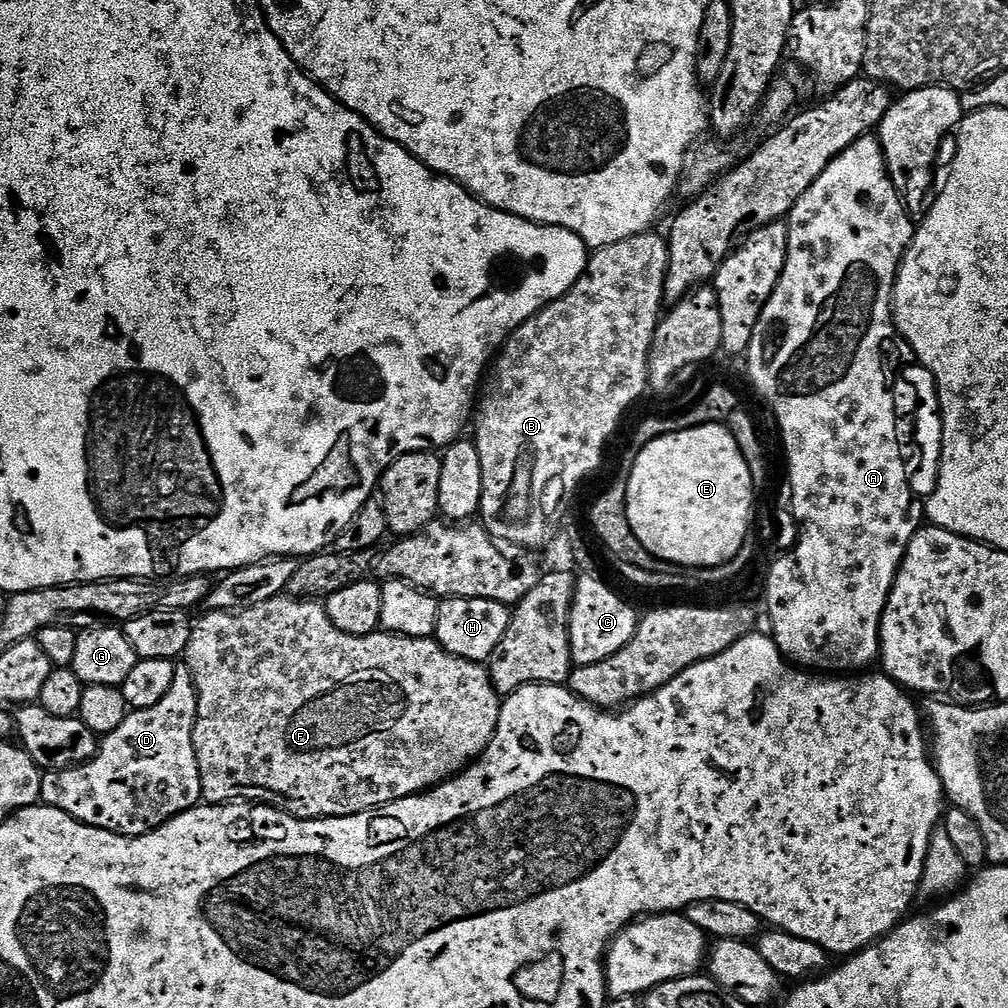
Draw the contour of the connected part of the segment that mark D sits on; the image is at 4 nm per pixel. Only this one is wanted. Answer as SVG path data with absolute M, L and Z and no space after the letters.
M176 664L174 682L158 706L129 711L127 718L109 736L99 741L96 756L77 768L44 772L40 778L40 800L86 826L110 830L119 836L144 836L170 818L201 803L200 771L192 735L198 714L198 694L187 664Z

